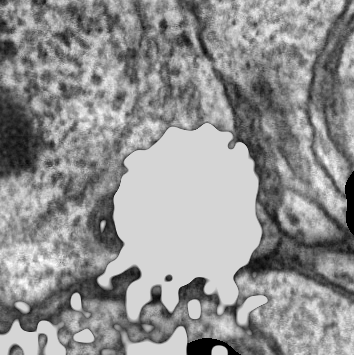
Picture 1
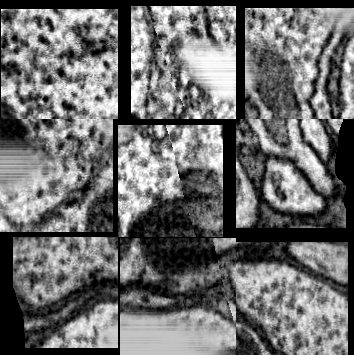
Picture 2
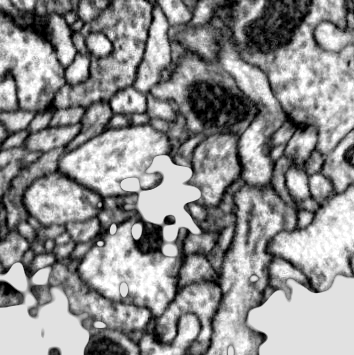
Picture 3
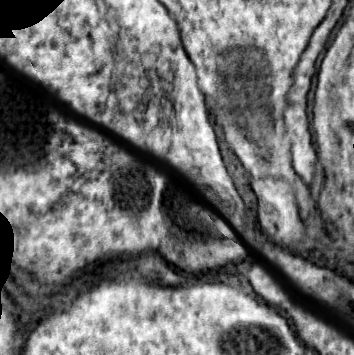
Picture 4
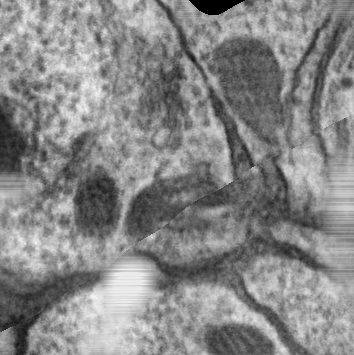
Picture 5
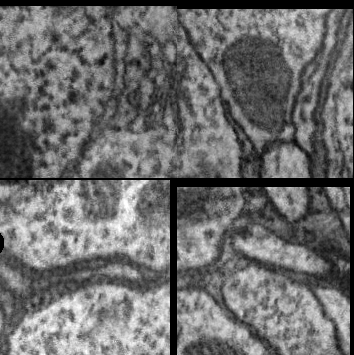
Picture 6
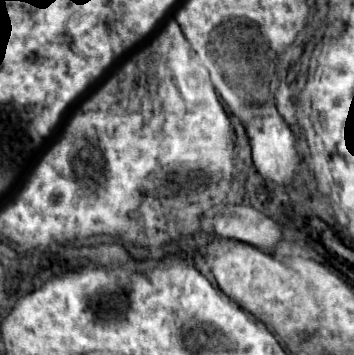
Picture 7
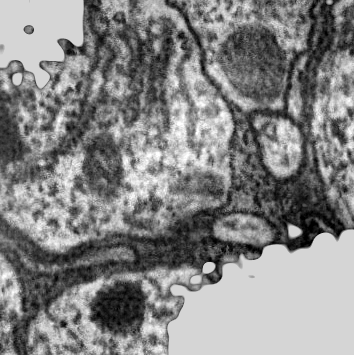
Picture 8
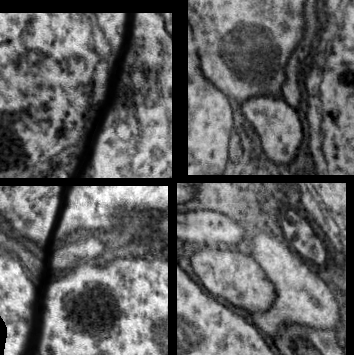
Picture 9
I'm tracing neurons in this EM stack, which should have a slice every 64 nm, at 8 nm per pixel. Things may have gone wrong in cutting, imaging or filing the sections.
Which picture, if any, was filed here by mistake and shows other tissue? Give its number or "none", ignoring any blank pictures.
3

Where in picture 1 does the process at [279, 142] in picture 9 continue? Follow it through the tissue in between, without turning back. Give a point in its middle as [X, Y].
[301, 219]

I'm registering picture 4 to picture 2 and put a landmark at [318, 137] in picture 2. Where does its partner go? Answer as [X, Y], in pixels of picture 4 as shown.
[311, 169]

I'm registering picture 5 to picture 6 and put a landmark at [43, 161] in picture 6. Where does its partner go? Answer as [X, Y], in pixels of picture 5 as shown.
[32, 163]

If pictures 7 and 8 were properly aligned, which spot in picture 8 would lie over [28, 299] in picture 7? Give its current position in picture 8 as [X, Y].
[44, 310]

